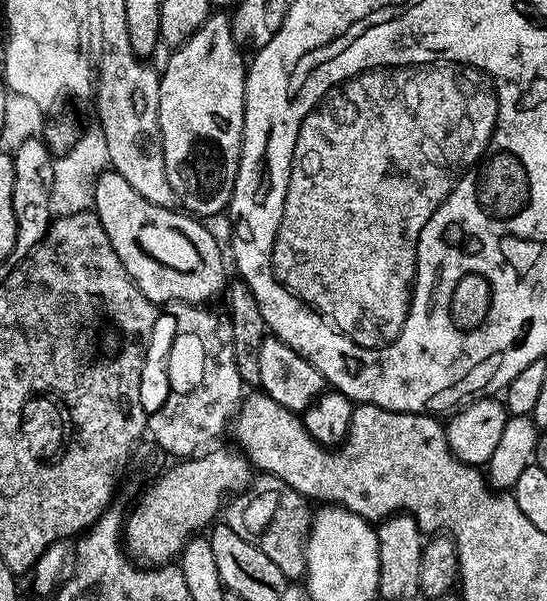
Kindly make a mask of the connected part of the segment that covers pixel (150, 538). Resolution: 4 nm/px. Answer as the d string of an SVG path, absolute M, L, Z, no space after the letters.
M218 448L207 452L183 459L179 461L182 463L170 469L167 467L158 476L160 478L143 492L132 512L127 513L123 523L123 545L131 559L155 566L165 565L179 557L190 538L205 531L217 519L217 514L219 517L227 498L249 486L252 467L244 454L234 448Z

